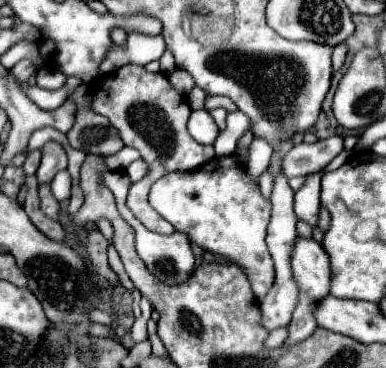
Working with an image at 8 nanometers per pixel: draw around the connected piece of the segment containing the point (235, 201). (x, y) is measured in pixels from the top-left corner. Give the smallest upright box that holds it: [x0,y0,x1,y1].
[150,154,274,300]

